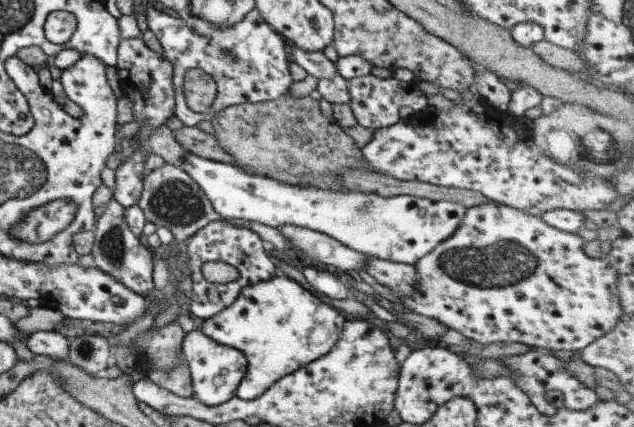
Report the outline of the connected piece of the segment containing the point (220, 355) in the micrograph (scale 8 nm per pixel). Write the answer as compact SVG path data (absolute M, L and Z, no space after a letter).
M201 330L186 334L182 341L183 356L188 363L193 382L193 397L205 406L215 406L236 397L237 388L247 371L247 358L237 348L226 347L211 340Z

